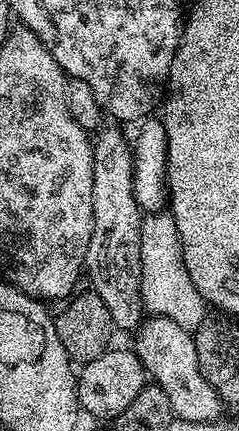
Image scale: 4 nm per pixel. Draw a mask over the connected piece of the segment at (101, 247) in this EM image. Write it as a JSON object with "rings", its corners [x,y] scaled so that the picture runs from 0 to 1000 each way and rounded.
{"rings":[[[431,290],[385,320],[385,557],[368,566],[351,636],[364,647],[377,643],[385,680],[435,696],[481,759],[556,770],[603,735],[586,622],[586,529],[603,490],[561,452],[548,332],[510,313],[506,290],[456,290]]]}

